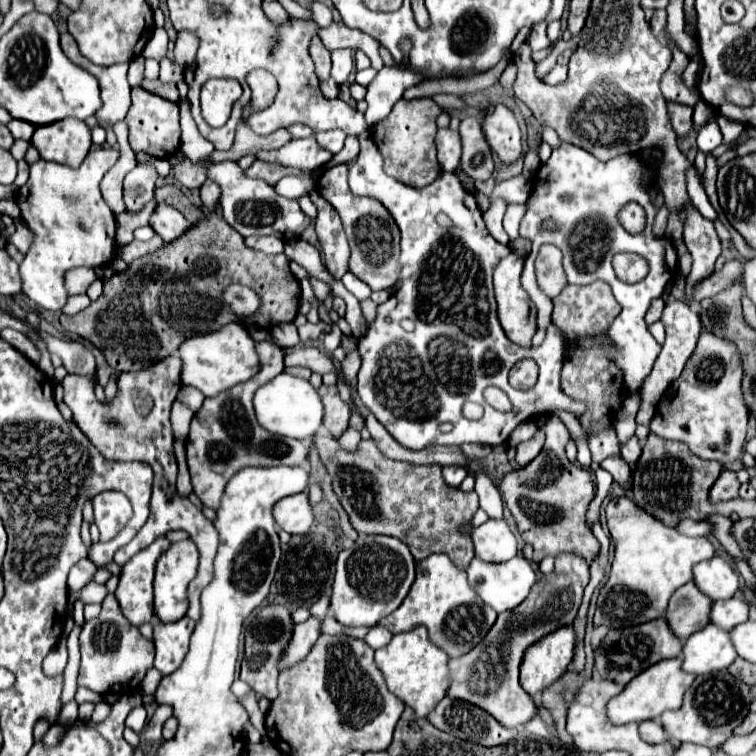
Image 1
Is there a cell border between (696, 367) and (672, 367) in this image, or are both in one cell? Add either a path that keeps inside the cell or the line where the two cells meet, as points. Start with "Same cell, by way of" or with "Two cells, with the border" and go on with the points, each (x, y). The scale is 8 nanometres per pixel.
Two cells, with the border (647, 423), (656, 414), (658, 403), (664, 398), (669, 386), (683, 372), (687, 360), (689, 360), (697, 347), (702, 331)

